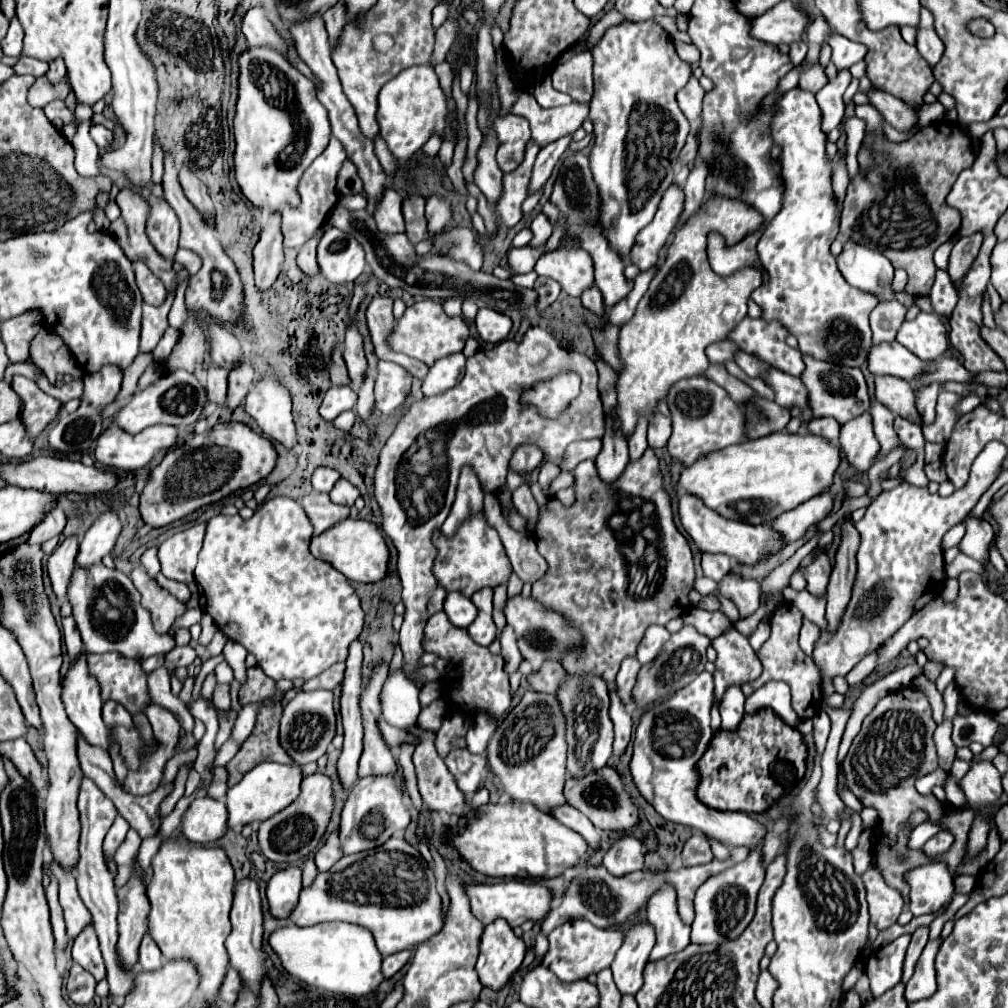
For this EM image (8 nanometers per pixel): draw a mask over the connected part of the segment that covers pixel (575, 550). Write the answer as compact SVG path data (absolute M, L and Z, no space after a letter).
M651 448L645 452L645 458L629 462L625 474L621 476L621 484L617 482L617 486L605 486L605 482L597 478L593 460L583 460L577 464L573 476L573 506L563 506L557 498L549 498L547 504L539 508L539 518L531 536L549 568L545 576L533 584L533 596L547 608L565 614L585 634L583 656L575 658L575 654L571 654L563 662L563 668L581 678L599 676L611 686L619 672L621 660L635 656L635 650L651 624L665 626L669 620L689 612L689 592L695 582L693 556L685 536L675 528L671 502L663 490L659 460Z

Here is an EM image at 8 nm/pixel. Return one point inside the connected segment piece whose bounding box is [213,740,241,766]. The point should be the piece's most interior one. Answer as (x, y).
(230, 748)

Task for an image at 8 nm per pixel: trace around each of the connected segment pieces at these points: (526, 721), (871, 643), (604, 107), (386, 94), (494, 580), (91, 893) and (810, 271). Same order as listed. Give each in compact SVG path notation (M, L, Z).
M527 690L521 702L501 720L487 746L487 762L501 782L501 788L513 800L531 802L549 812L549 808L565 804L563 786L567 780L567 740L565 714L555 694Z
M993 440L991 446L985 446L985 450L975 458L973 466L971 466L971 476L969 482L961 488L955 490L951 496L939 496L939 494L931 494L927 488L915 488L909 486L907 482L901 482L899 488L895 490L885 490L881 492L881 496L867 508L865 516L861 522L855 524L855 528L861 534L861 546L857 552L857 578L853 584L853 596L843 612L843 618L837 626L835 632L831 632L827 628L827 618L825 618L825 606L827 606L827 598L813 598L813 594L809 594L807 590L793 590L791 586L787 586L783 590L783 596L787 602L793 602L805 618L813 620L819 628L821 628L821 636L815 642L815 652L813 652L813 660L819 666L821 672L829 674L831 678L835 678L837 674L845 676L857 662L861 662L867 654L875 652L893 632L897 632L911 616L915 616L919 610L923 610L937 594L941 594L943 586L945 586L945 558L943 558L943 536L961 520L965 520L965 516L973 510L973 506L979 502L981 494L993 484L993 480L997 478L999 470L1001 470L1001 462L1005 458L1007 450L1001 442Z
M653 20L625 22L607 30L591 54L595 94L591 98L589 118L595 124L595 144L589 160L593 178L601 190L601 222L607 228L605 234L613 248L625 256L631 250L637 232L645 228L649 220L653 220L663 192L673 182L673 168L689 134L689 122L685 114L681 114L675 94L687 84L691 68L677 56L669 34Z
M411 66L389 80L379 92L379 108L377 108L377 124L379 132L385 138L389 150L397 158L411 158L419 146L427 142L431 132L443 134L447 116L447 102L439 78L431 66Z
M483 514L471 516L461 528L459 534L453 540L447 540L441 532L435 534L435 542L439 548L437 562L435 562L435 576L445 586L447 592L459 590L465 596L471 596L475 590L485 586L499 586L509 580L511 564L505 556L505 548L499 540L499 534L495 528L491 528Z
M89 778L81 780L77 808L81 814L81 846L79 846L81 858L79 858L79 866L77 866L77 886L79 886L81 900L85 902L89 912L93 914L93 926L99 936L101 952L103 952L103 958L107 964L107 980L109 980L111 994L119 998L119 996L129 994L129 990L133 990L135 970L123 970L117 962L115 944L117 944L119 902L117 902L117 894L115 894L115 886L113 886L113 874L109 874L109 870L103 862L103 840L105 840L105 834L109 832L113 820L117 818L117 812L115 812L113 802L109 802L109 798L105 798L105 794L101 794L101 790L95 786L95 782L89 782Z
M801 88L789 90L779 100L779 112L773 118L773 140L783 148L781 164L785 178L785 206L773 224L765 230L761 242L757 244L759 258L769 272L769 284L759 286L751 298L763 308L765 320L779 320L785 324L793 336L799 340L799 350L803 354L811 354L821 360L845 364L845 366L863 366L871 346L871 330L869 330L869 314L873 306L877 306L877 298L869 294L861 294L861 290L849 286L841 276L835 258L829 252L831 242L839 234L839 212L831 190L831 166L825 156L827 136L821 132L821 110L815 102L815 94L805 92Z

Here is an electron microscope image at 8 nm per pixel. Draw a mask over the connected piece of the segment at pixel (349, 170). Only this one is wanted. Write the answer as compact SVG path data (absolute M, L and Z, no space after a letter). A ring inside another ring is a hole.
M351 160L343 162L343 168L339 172L339 180L337 180L337 190L339 194L347 196L347 194L363 194L363 180L357 174L357 168Z

